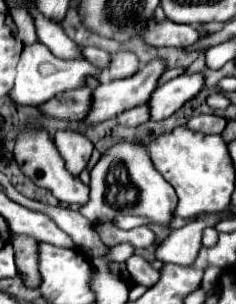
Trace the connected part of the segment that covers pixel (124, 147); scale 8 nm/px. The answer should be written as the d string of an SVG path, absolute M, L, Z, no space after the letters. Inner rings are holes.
M121 142L115 144L91 172L91 196L85 206L79 208L79 214L85 216L91 224L111 222L117 214L143 216L149 218L151 224L169 226L175 216L177 194L173 186L153 168L147 150L141 144Z

